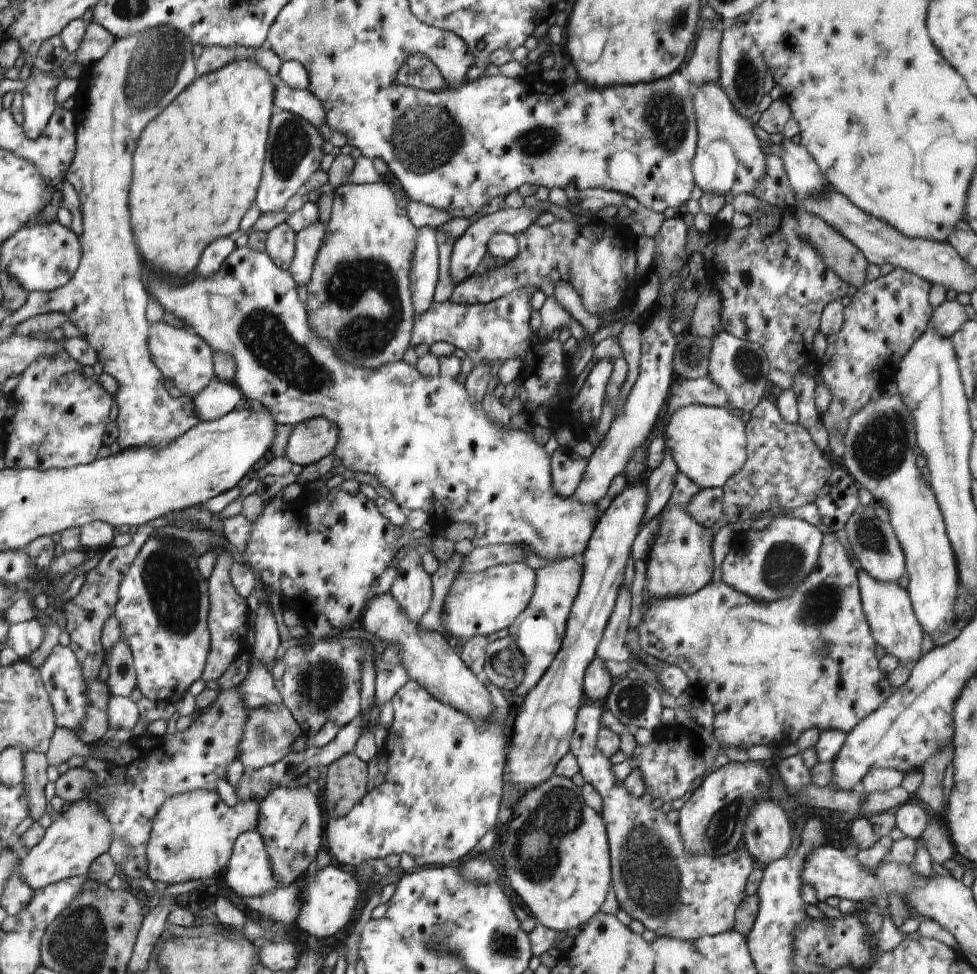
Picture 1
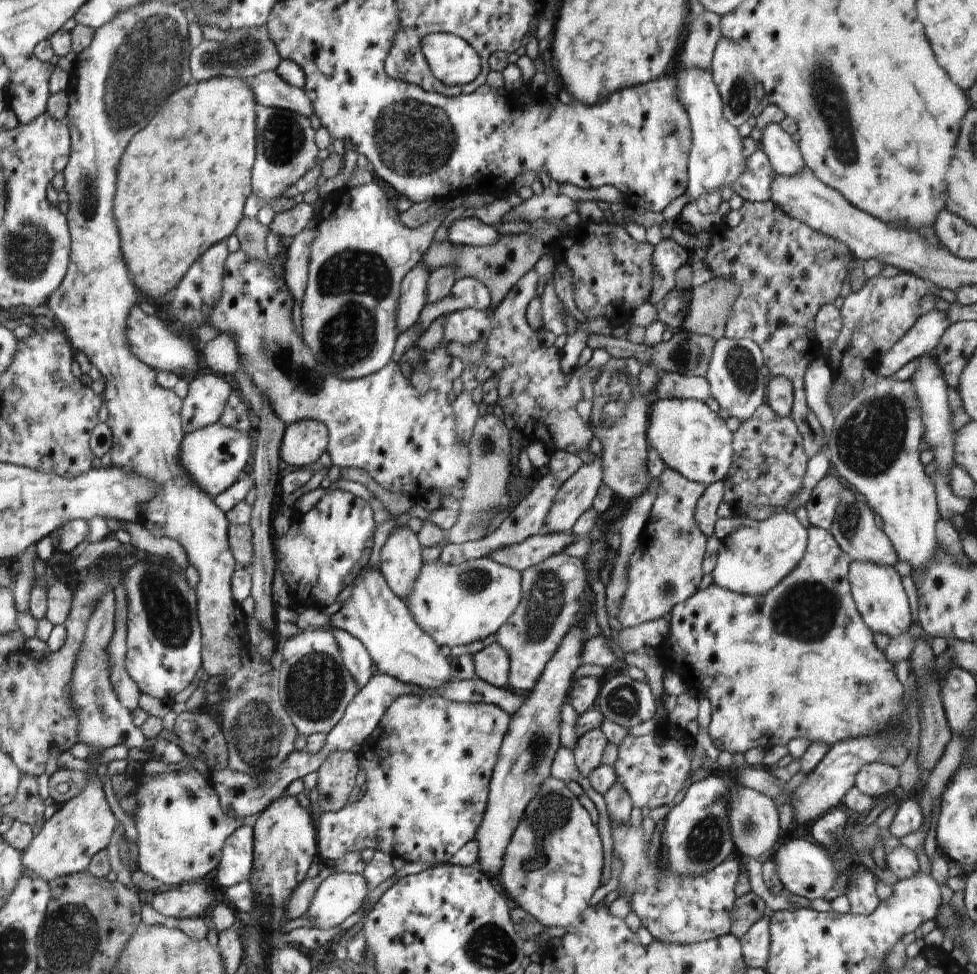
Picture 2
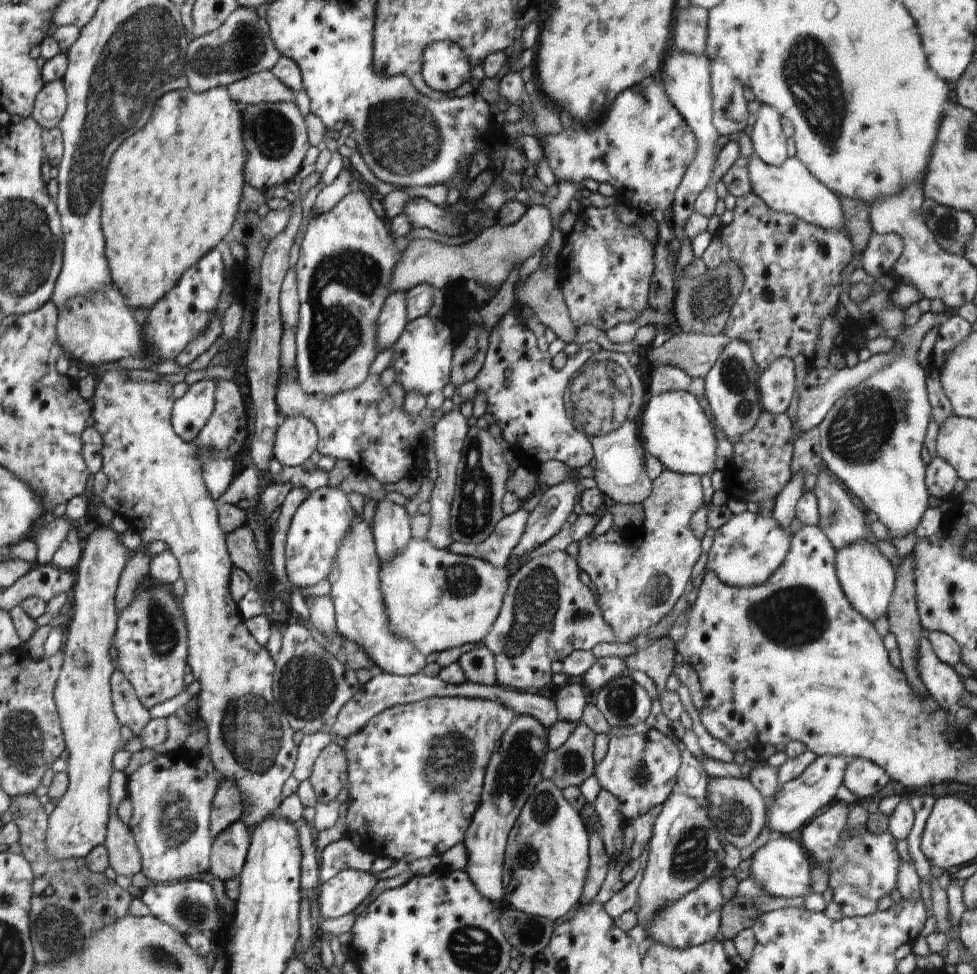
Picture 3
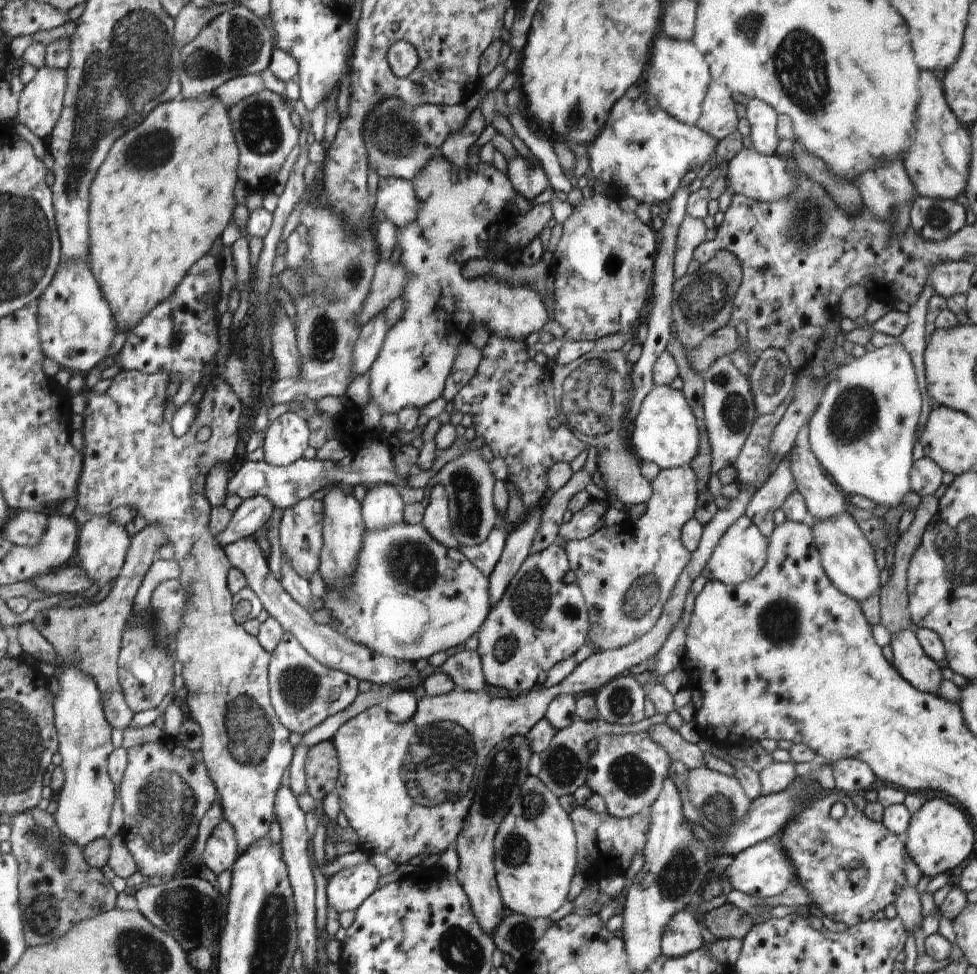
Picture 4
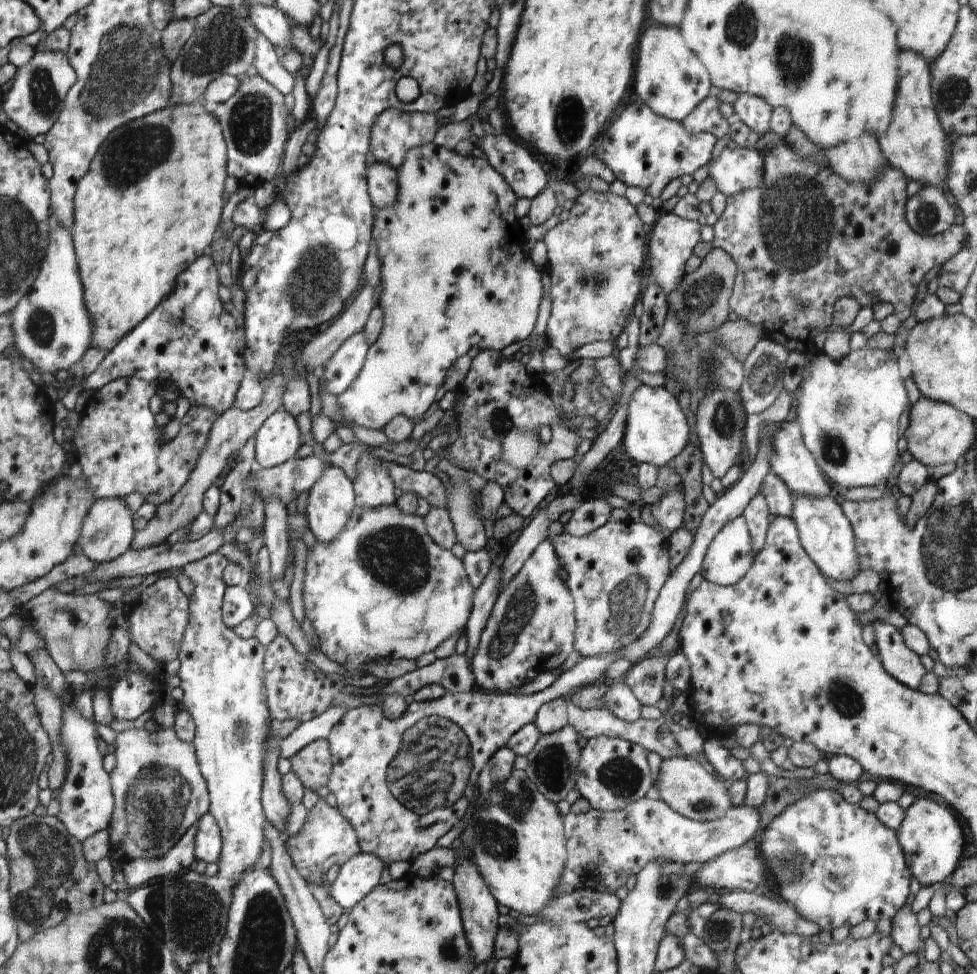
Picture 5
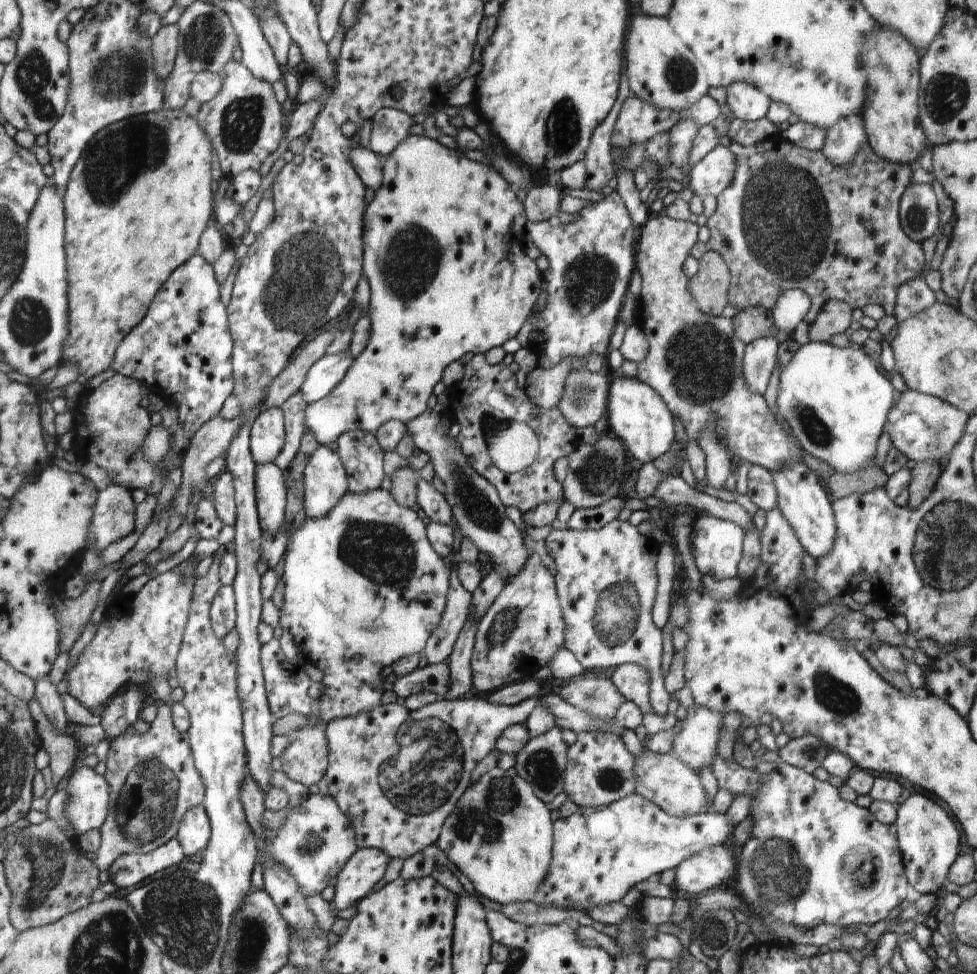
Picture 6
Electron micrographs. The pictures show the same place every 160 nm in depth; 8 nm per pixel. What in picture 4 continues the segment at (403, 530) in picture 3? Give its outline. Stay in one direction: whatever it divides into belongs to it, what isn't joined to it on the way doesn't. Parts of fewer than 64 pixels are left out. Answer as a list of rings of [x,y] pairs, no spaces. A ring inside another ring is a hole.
[[[375,485],[367,490],[363,505],[363,518],[367,530],[382,530],[404,522],[405,504],[394,485]]]

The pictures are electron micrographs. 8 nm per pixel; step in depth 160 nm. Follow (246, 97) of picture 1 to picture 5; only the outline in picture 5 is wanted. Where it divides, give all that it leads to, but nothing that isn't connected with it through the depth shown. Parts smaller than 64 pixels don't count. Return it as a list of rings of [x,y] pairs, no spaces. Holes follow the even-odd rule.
[[[201,101],[190,105],[169,104],[163,109],[147,115],[148,118],[137,118],[116,129],[116,134],[112,134],[112,138],[108,138],[108,142],[104,142],[104,146],[100,147],[100,154],[95,154],[96,158],[92,158],[92,170],[88,170],[84,175],[84,182],[80,182],[80,186],[76,187],[75,192],[75,216],[70,229],[72,234],[76,234],[75,251],[76,254],[80,254],[79,275],[80,278],[84,278],[83,293],[84,298],[88,298],[87,311],[88,314],[92,314],[91,322],[94,322],[94,326],[96,326],[96,334],[92,334],[91,346],[101,350],[105,356],[115,348],[124,336],[134,330],[158,306],[158,303],[162,302],[163,298],[166,298],[174,290],[177,276],[184,272],[198,257],[202,257],[204,250],[214,240],[212,236],[220,224],[222,208],[226,203],[226,200],[222,200],[222,194],[225,194],[227,141],[215,115],[209,113]]]

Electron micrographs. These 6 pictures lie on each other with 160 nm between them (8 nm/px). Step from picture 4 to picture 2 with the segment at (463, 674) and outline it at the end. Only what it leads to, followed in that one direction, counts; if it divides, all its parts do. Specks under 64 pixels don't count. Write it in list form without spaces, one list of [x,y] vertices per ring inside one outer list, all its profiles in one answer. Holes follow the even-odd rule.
[[[494,642],[473,654],[474,668],[479,679],[492,686],[504,688],[508,686],[510,674],[510,658],[500,643]]]

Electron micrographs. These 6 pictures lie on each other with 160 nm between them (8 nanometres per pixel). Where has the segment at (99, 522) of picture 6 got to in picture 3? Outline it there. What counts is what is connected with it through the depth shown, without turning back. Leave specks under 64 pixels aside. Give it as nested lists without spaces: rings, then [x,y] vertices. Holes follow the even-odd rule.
[[[98,527],[85,539],[83,556],[75,572],[77,581],[74,587],[74,615],[68,625],[68,635],[64,644],[63,666],[59,672],[58,684],[55,686],[55,703],[63,722],[63,735],[68,747],[66,772],[69,785],[64,796],[58,800],[56,808],[48,816],[48,830],[45,834],[47,851],[57,859],[83,858],[95,846],[105,844],[107,824],[110,816],[110,792],[108,785],[114,770],[114,754],[122,745],[120,735],[126,730],[113,711],[111,699],[110,677],[116,668],[111,661],[111,648],[114,642],[115,630],[118,628],[119,610],[115,607],[115,594],[118,592],[119,578],[127,566],[128,548],[122,538],[112,527]]]

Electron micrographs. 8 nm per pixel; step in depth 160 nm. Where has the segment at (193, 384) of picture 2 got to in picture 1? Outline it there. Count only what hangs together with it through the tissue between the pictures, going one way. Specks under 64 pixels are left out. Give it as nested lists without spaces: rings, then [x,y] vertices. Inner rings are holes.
[[[215,376],[192,400],[199,420],[208,422],[234,411],[242,398],[244,396],[235,384],[222,382]]]

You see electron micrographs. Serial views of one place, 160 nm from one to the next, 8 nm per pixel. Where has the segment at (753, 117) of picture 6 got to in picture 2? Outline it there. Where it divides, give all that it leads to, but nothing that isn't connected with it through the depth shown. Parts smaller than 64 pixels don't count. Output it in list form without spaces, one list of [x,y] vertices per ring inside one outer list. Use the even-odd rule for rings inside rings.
[[[770,123],[761,132],[759,142],[776,173],[792,176],[806,168],[799,146],[778,123]]]

